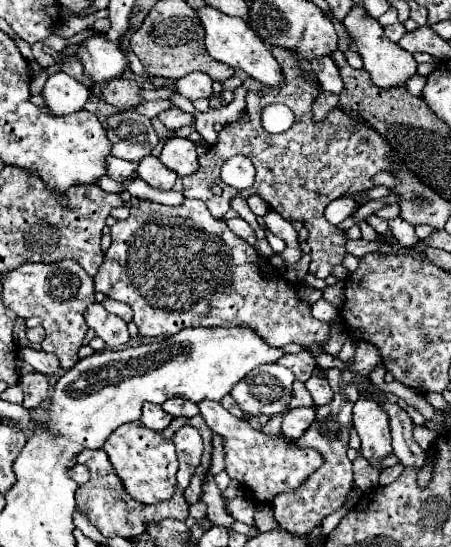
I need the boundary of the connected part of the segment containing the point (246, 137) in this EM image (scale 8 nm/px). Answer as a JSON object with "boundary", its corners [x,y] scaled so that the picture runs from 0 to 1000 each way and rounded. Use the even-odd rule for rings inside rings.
{"boundary":[[[599,86],[603,101],[625,122],[630,155],[621,159],[585,159],[585,152],[568,152],[559,141],[541,148],[545,159],[545,199],[523,225],[501,229],[483,243],[483,265],[470,265],[452,283],[439,287],[443,305],[426,320],[412,320],[408,331],[408,356],[417,364],[443,364],[461,375],[479,400],[510,382],[510,364],[519,356],[576,356],[594,378],[616,386],[630,400],[670,404],[674,415],[687,422],[683,448],[692,455],[692,481],[687,499],[710,510],[723,510],[745,484],[763,477],[772,466],[767,459],[767,422],[732,411],[718,397],[718,382],[732,367],[767,356],[794,353],[812,346],[829,346],[829,320],[834,316],[869,316],[874,309],[874,272],[856,261],[856,254],[834,243],[812,221],[794,218],[772,203],[754,203],[741,196],[718,221],[696,221],[692,196],[714,170],[710,152],[701,144],[683,144],[678,133],[665,126],[665,101],[656,93],[639,93],[625,86]],[[599,188],[630,188],[656,210],[652,229],[621,243],[603,247],[581,232],[581,199]],[[519,283],[545,283],[568,305],[568,331],[559,342],[528,349],[501,338],[488,327],[488,305],[501,291]],[[488,338],[492,353],[475,356],[470,342]]]}

